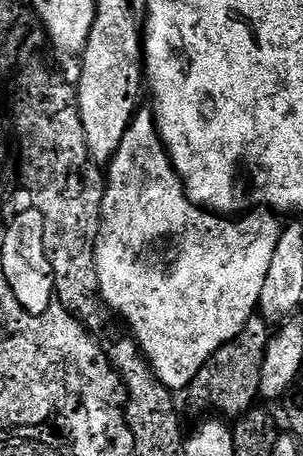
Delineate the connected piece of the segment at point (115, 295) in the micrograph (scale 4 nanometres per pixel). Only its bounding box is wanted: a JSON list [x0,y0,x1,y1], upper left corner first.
[97,109,281,393]

